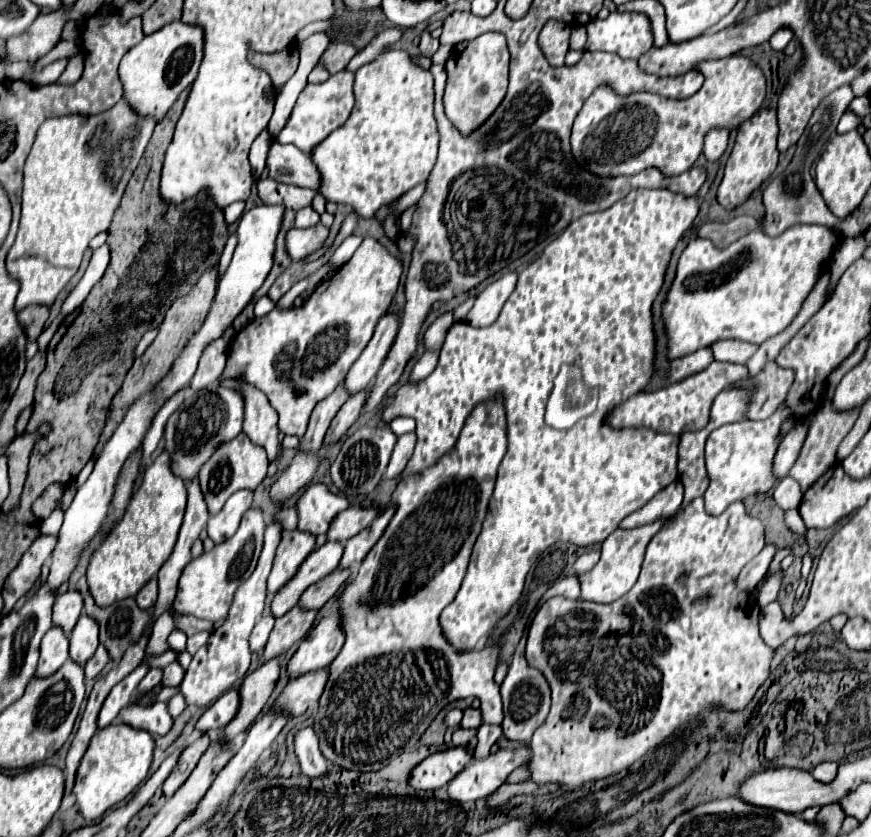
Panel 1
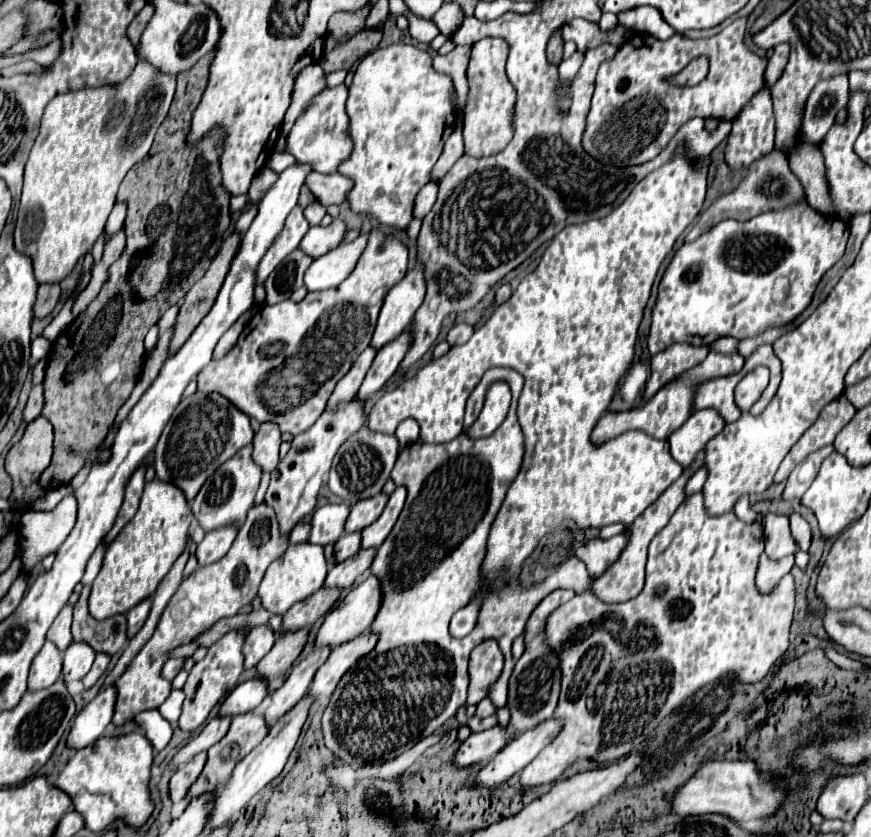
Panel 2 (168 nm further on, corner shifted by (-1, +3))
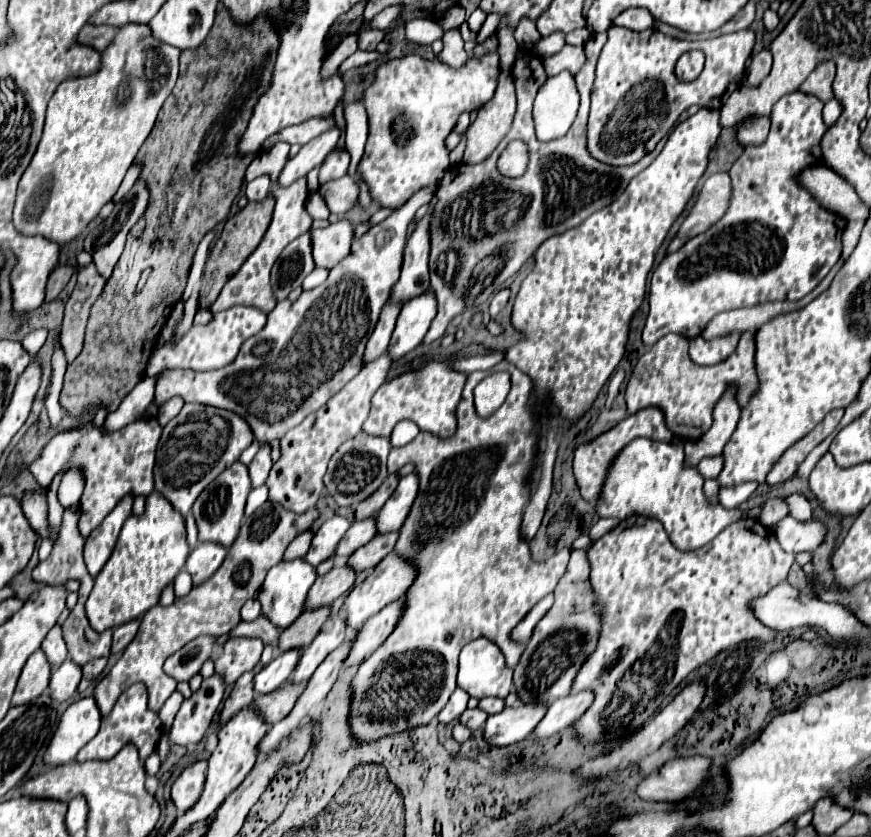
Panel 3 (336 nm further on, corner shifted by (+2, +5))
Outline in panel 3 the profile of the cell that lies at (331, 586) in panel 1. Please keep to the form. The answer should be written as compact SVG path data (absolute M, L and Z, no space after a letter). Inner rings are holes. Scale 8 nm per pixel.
M398 531L396 533L390 533L390 535L376 535L370 543L366 543L358 551L354 551L348 557L348 563L346 565L354 573L362 573L362 571L374 569L392 551L394 539L398 539Z

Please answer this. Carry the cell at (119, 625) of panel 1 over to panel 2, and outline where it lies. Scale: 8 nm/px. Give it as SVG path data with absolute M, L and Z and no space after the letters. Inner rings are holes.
M89 587L81 591L79 601L73 609L73 625L71 625L73 641L85 641L87 645L93 647L95 653L115 655L127 645L127 621L123 615L107 621L93 619L87 611L87 597Z

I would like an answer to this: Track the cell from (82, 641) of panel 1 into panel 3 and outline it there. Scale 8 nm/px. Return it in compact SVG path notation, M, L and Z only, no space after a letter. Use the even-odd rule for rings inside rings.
M66 659L60 667L52 671L50 697L58 703L74 697L80 679L82 679L82 667L76 665L72 659Z

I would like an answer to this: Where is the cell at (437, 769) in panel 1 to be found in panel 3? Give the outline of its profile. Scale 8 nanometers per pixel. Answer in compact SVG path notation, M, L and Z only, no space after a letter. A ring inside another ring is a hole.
M516 705L496 715L490 715L484 727L484 741L494 747L506 747L526 739L532 733L532 729L540 723L546 709L548 705Z

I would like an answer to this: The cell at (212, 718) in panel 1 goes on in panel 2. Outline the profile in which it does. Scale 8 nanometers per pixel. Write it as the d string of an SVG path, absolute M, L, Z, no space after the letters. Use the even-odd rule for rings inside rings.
M255 677L233 689L233 693L221 705L219 715L237 715L253 711L265 697L267 697L267 683L261 677Z

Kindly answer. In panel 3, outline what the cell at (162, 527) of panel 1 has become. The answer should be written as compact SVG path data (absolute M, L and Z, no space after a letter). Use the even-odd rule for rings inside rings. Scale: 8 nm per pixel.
M152 491L146 497L144 513L126 519L110 559L94 581L94 589L86 601L86 615L92 629L100 633L144 615L158 603L162 589L178 575L188 555L184 515L176 511L166 497Z

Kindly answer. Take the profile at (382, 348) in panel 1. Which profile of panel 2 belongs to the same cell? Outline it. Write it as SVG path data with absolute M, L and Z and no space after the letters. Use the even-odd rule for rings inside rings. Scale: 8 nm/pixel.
M417 259L415 267L409 269L407 275L397 285L393 285L393 289L389 289L389 293L385 295L385 303L379 313L371 345L381 349L391 339L401 335L403 329L411 323L419 305L423 303L423 297L425 297L425 275L423 265Z

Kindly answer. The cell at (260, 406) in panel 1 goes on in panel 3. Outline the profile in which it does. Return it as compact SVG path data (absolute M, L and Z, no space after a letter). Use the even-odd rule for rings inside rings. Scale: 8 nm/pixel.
M262 445L256 453L256 457L252 459L252 463L248 465L250 471L250 479L252 479L252 487L264 485L266 475L270 473L272 467L272 459L270 459L270 445Z

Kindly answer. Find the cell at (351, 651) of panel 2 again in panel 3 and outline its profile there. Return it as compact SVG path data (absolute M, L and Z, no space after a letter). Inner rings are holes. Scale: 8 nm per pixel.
M394 601L394 603L386 605L378 615L374 615L370 621L366 621L356 631L350 653L344 659L344 667L360 665L374 649L378 649L378 645L382 645L386 641L390 631L394 631L394 625L396 625L400 613L402 613L402 601Z

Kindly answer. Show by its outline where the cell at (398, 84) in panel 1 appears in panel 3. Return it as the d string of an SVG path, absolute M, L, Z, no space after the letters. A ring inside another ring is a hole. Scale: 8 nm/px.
M490 53L480 59L468 59L462 69L452 69L442 61L428 61L420 55L388 59L376 69L374 81L364 91L364 107L368 113L370 133L366 141L366 151L358 163L358 177L368 185L370 197L380 207L394 211L402 203L406 203L418 189L438 185L438 181L446 173L446 167L450 167L444 139L454 129L462 111L482 107L494 95L498 67L498 53Z

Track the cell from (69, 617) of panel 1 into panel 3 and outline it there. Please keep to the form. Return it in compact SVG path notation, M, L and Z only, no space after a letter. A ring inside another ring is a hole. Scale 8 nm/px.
M58 623L48 631L46 639L42 641L42 649L44 649L46 657L50 659L50 663L54 667L58 667L58 665L62 665L66 661L68 649L66 649L66 643L62 639L62 627Z

